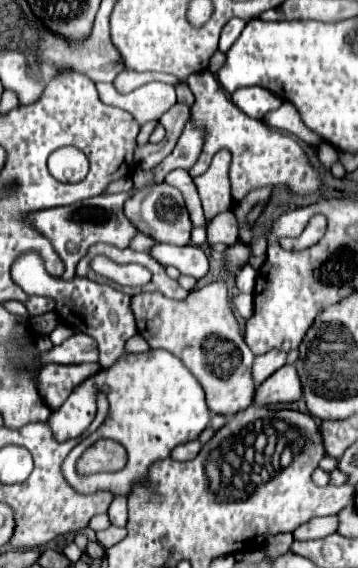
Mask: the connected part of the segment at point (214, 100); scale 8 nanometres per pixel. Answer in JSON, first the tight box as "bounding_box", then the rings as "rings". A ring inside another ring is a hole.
{"bounding_box":[186,71,322,201],"rings":[[[210,71],[192,73],[186,79],[190,91],[196,97],[196,103],[192,105],[192,117],[196,125],[202,125],[206,129],[206,143],[202,147],[201,154],[195,165],[188,171],[192,178],[205,173],[211,163],[211,158],[220,151],[228,149],[232,153],[230,163],[230,185],[232,185],[232,201],[242,201],[248,191],[260,189],[260,187],[272,187],[272,193],[284,185],[292,197],[306,197],[316,193],[322,187],[322,175],[318,169],[312,167],[308,155],[304,149],[286,133],[274,131],[268,125],[264,125],[258,119],[248,117],[242,113],[224,93],[224,89],[218,85],[216,77]]]}

